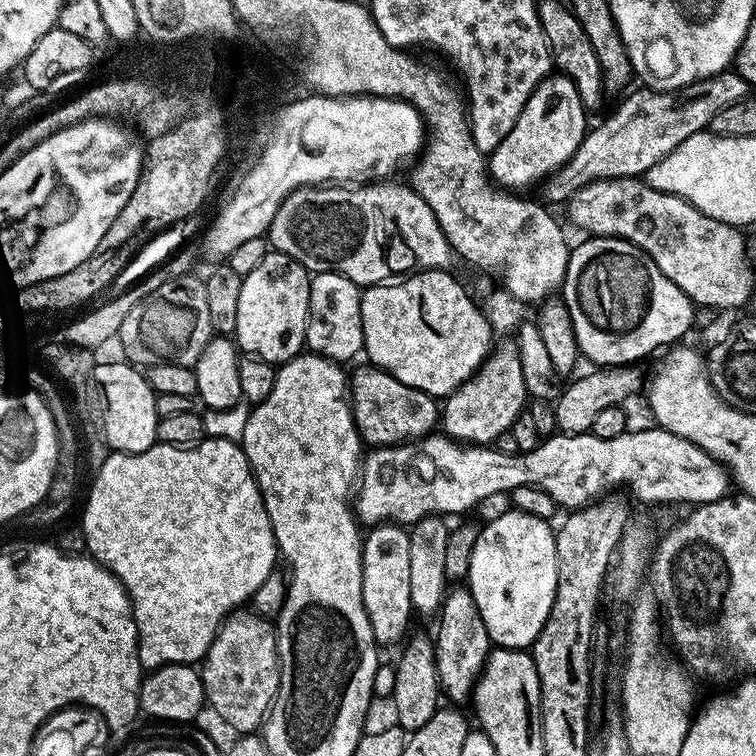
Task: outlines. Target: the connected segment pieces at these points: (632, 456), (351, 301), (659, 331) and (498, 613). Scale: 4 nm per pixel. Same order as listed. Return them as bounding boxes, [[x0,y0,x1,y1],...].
[[354,426,730,526],[306,272,364,362],[562,236,694,366],[466,511,558,650]]

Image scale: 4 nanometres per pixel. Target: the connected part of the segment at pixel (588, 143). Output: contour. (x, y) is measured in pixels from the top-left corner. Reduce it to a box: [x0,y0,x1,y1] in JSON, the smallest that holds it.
[543,68,750,205]

